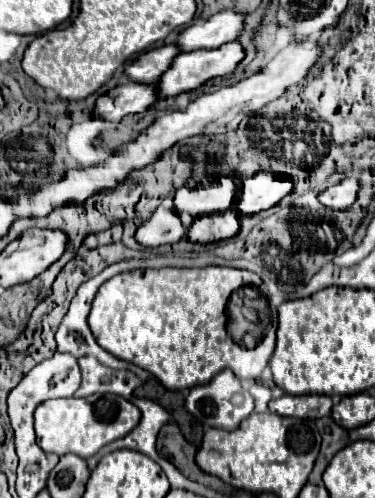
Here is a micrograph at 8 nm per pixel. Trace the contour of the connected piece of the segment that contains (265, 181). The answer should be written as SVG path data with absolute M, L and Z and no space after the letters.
M257 172L255 176L243 180L237 196L237 210L247 214L267 210L275 206L291 190L293 190L293 182L289 176L281 176L273 172Z

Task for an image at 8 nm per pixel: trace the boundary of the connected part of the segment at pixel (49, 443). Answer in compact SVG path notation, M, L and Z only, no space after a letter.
M91 394L89 398L55 398L45 400L35 410L35 432L37 444L45 452L77 454L83 458L93 456L105 444L127 436L139 424L141 412L129 400L115 394Z

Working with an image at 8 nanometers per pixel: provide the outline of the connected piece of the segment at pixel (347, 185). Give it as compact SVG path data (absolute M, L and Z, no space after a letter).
M345 178L343 182L327 188L319 200L327 206L327 208L335 208L335 210L345 210L349 208L359 194L359 178Z

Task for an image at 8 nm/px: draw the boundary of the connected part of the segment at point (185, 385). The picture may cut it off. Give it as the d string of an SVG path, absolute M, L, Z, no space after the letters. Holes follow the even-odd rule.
M207 266L207 268L145 268L121 272L99 288L91 306L89 328L101 348L105 348L107 352L121 360L127 360L143 370L149 370L167 390L189 390L197 384L207 384L223 368L231 368L239 380L259 378L275 350L275 326L271 326L275 324L275 318L269 306L265 308L261 304L261 318L257 320L257 324L251 326L249 322L247 324L229 322L231 318L227 310L227 300L233 290L245 284L243 270L241 272L233 270L235 268ZM241 344L255 344L255 348L243 348Z

